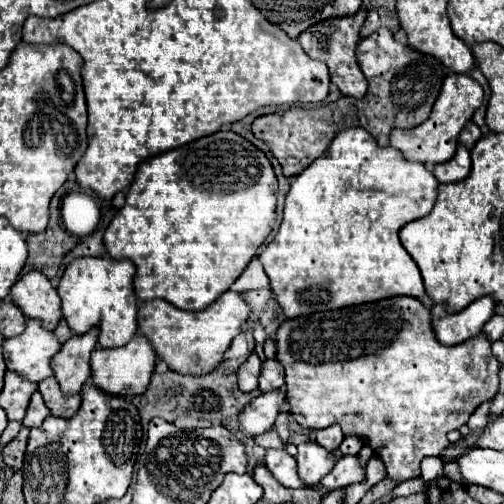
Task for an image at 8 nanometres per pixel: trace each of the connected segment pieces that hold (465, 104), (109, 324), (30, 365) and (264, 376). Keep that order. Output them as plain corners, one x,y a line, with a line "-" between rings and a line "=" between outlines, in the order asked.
450,74
444,84
438,100
434,102
432,114
426,122
422,122
418,128
394,128
390,132
390,146
398,148
408,160
418,160
418,162
444,162
454,156
456,146
458,146
458,134
464,128
464,124
472,118
476,108
484,100
484,90
482,86
468,74
=
76,258
68,264
58,294
62,298
62,312
74,334
84,334
92,326
100,328
100,346
112,348
126,344
138,332
138,298
134,292
136,268
130,260
112,258
=
30,318
20,336
4,340
4,358
8,370
22,372
28,380
40,382
52,376
50,358
60,350
60,340
46,330
40,320
=
264,360
260,374
260,392
270,392
284,386
284,368
278,360

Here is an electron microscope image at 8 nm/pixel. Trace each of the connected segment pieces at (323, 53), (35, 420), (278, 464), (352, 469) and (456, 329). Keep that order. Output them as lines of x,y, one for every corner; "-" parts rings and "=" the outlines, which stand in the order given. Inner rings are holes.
362,8
352,16
322,20
322,22
306,28
306,32
302,32
298,36
298,42
302,44
304,52
314,60
324,62
328,66
332,82
338,86
338,90
344,96
352,96
352,98
364,98
364,94
368,90
368,80
364,78
358,62
356,62
356,46
360,42
360,28
362,28
366,16
368,16
368,12
=
34,392
32,394
32,400
30,400
30,406
26,410
26,418
24,418
24,426
26,428
36,428
44,422
44,418
50,414
50,410
46,408
40,392
=
266,450
266,468
286,488
302,488
304,484
296,474
296,460
286,450
=
342,456
336,466
320,480
320,488
324,494
330,494
338,488
344,488
354,482
364,480
364,470
360,466
358,456
=
494,296
478,298
456,314
450,314
446,310
446,304
432,304
430,310
436,338
446,346
456,346
478,336
484,324
492,318
494,308
496,308

